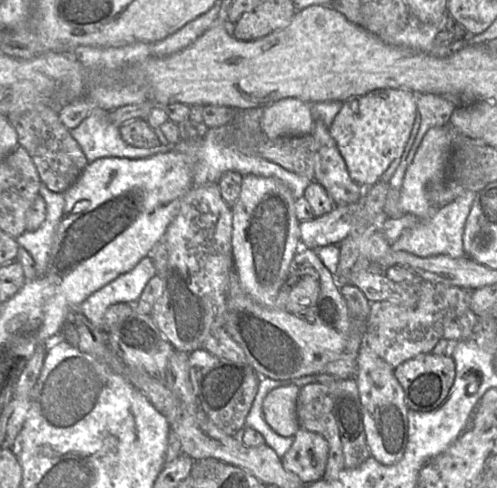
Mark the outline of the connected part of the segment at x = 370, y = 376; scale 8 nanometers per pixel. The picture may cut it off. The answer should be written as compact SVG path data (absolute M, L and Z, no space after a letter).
M366 344L359 349L355 375L363 407L367 445L371 455L384 465L401 460L408 442L408 406L402 386L394 375L394 368L381 359Z

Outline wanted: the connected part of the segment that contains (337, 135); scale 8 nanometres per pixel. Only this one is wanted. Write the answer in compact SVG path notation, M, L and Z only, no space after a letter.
M377 89L343 102L329 133L358 185L369 188L376 184L393 160L403 154L417 112L416 94L407 89Z

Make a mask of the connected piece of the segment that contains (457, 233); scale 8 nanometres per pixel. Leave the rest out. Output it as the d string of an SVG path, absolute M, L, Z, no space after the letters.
M468 191L457 197L450 204L439 207L431 218L422 219L415 226L405 229L401 236L391 244L391 247L421 258L441 254L452 258L465 257L463 246L464 227L476 195L476 192Z

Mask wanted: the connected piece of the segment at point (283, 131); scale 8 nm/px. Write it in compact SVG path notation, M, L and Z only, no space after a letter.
M285 98L263 108L261 127L268 138L311 134L313 126L311 104L299 99Z

